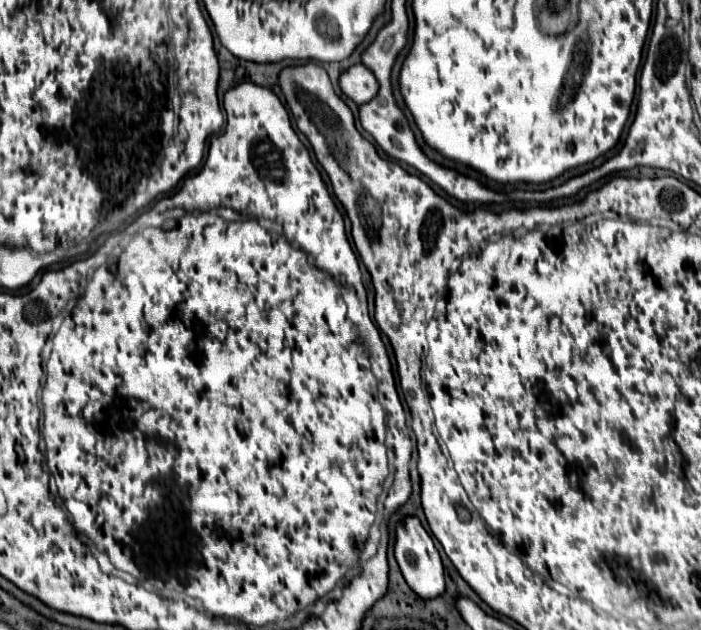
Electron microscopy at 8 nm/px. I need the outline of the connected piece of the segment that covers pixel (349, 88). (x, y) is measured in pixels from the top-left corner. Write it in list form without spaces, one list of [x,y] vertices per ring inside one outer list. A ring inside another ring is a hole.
[[[353,65],[351,69],[347,69],[339,77],[339,85],[341,85],[341,91],[347,97],[351,97],[357,105],[369,103],[379,91],[379,83],[375,75],[365,65]]]

